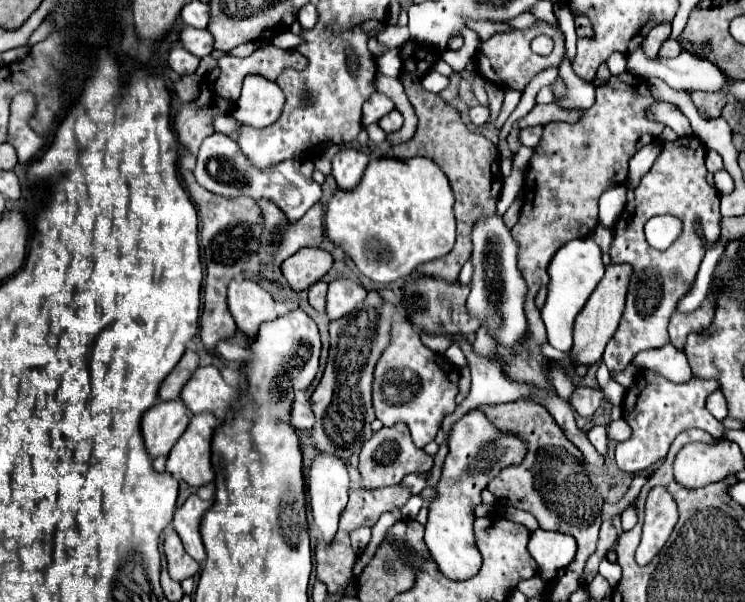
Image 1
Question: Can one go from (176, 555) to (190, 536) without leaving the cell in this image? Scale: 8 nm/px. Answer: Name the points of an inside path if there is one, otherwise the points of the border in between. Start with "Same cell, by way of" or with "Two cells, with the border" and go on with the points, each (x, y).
Two cells, with the border (171, 526), (179, 534), (179, 537), (183, 542), (185, 551), (187, 551), (187, 553), (193, 559), (195, 559), (195, 561), (201, 563)

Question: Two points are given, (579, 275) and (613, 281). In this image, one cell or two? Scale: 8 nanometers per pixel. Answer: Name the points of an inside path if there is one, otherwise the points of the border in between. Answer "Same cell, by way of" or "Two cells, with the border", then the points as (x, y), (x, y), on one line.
Two cells, with the border (569, 353), (573, 344), (572, 328), (574, 327), (575, 319), (587, 304), (591, 293), (597, 288), (599, 281), (603, 279), (606, 266)

